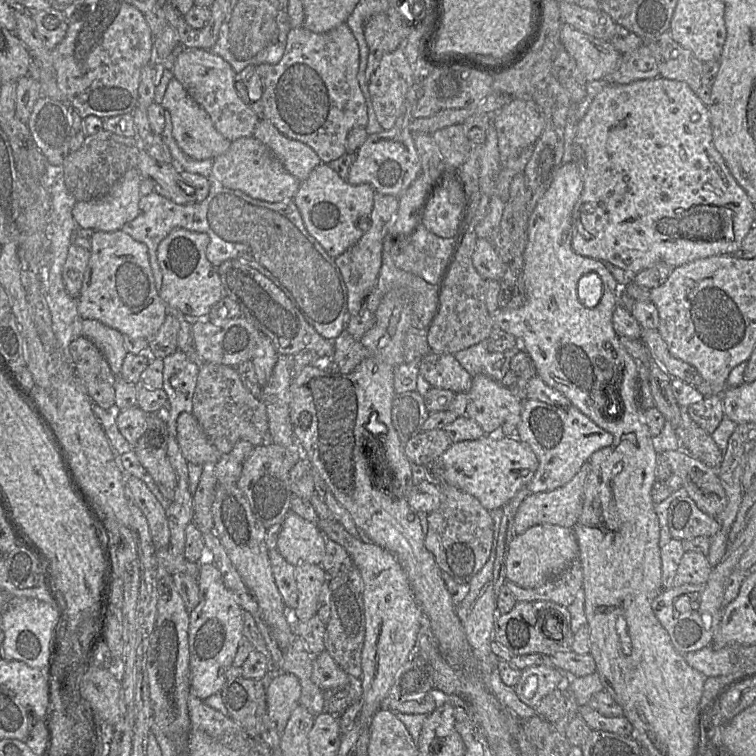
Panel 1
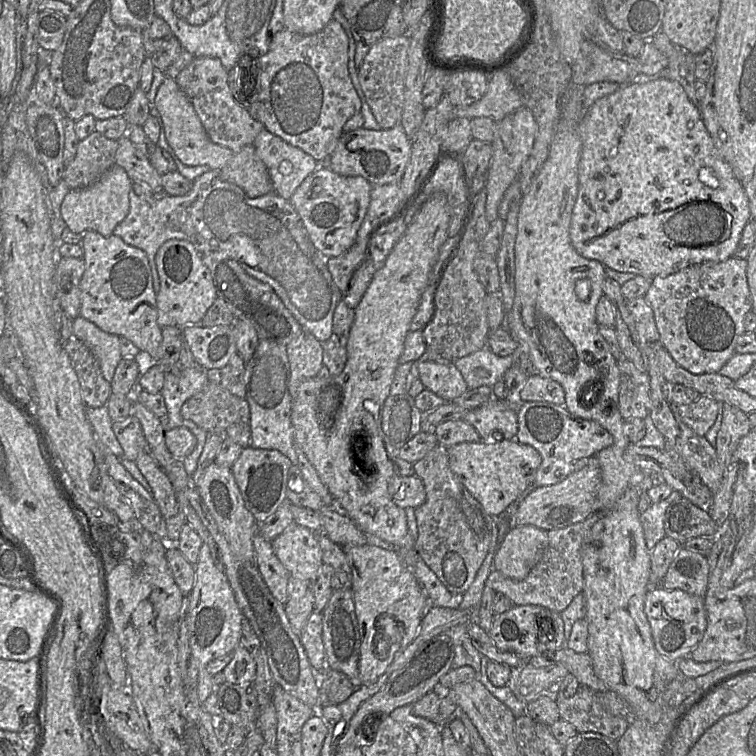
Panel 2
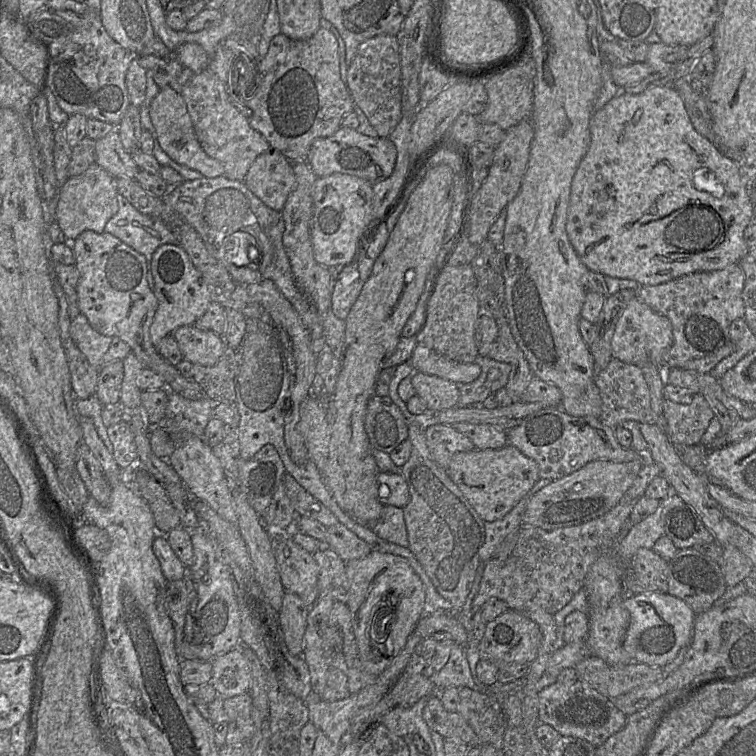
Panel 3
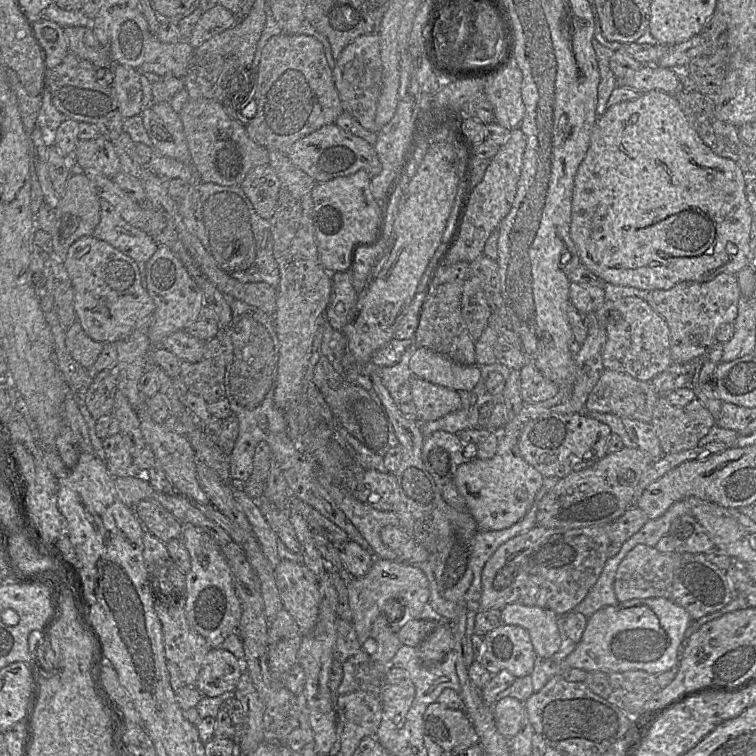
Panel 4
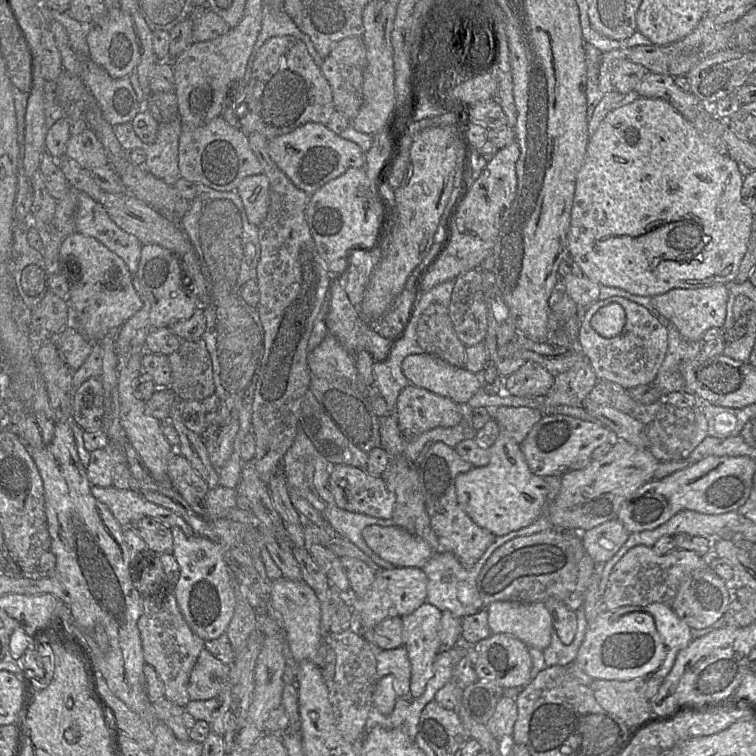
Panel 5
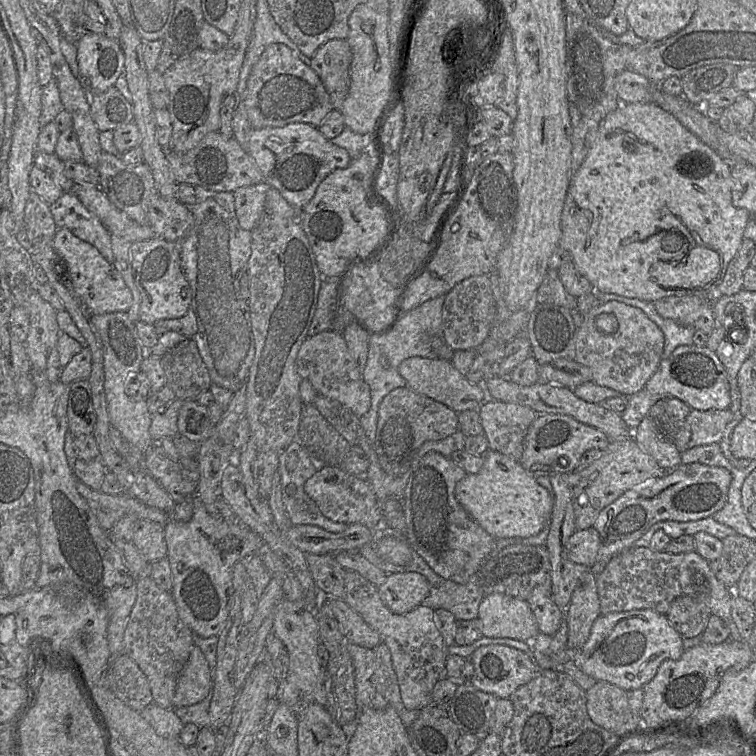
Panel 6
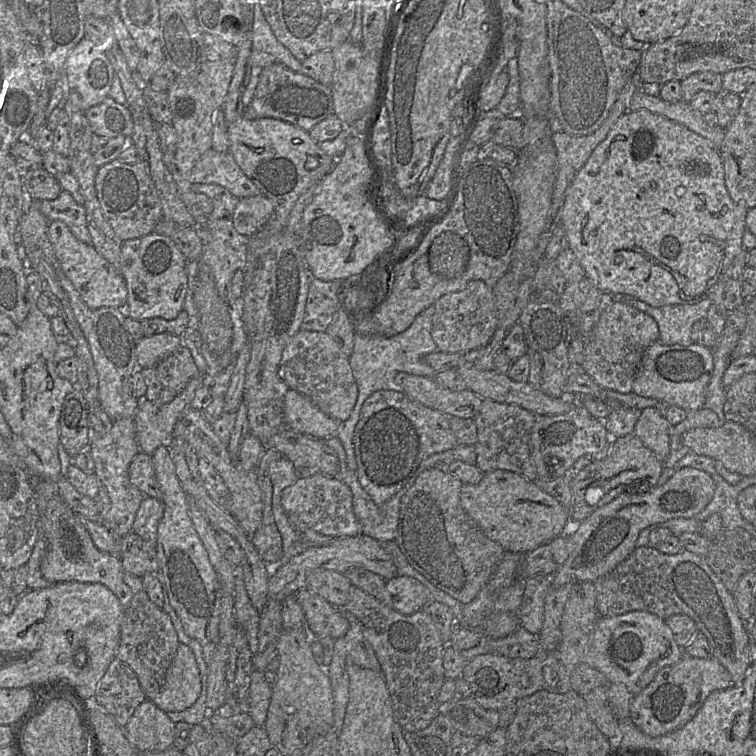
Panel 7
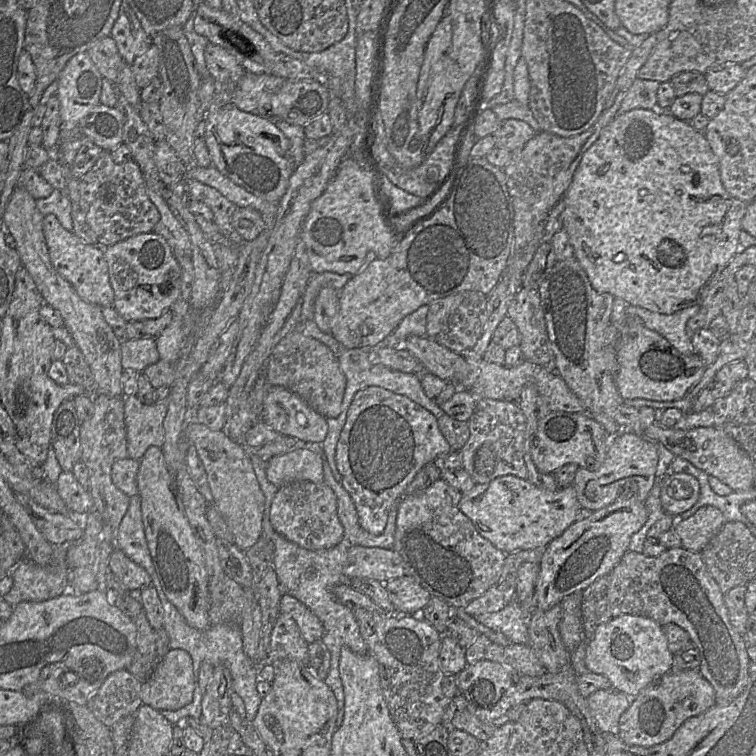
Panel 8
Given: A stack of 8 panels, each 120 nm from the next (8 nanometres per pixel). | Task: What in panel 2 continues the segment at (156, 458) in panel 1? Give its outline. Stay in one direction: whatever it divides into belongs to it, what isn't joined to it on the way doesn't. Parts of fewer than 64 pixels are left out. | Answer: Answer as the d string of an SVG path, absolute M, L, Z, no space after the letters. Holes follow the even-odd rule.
M143 451L135 460L136 466L149 483L152 496L159 506L164 519L178 512L175 490L163 469L148 451Z

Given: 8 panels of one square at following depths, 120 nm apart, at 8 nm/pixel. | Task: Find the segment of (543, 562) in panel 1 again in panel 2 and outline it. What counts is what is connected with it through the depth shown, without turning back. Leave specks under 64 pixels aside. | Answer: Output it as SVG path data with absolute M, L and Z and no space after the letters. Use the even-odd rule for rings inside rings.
M534 525L514 526L506 534L495 557L494 569L515 579L524 579L548 544L548 532Z

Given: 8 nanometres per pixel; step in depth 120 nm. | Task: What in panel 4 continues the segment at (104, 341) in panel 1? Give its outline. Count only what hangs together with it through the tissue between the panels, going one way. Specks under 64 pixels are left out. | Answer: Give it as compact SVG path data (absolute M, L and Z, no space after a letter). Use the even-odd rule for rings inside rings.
M78 320L66 330L65 343L73 359L86 369L95 363L104 346L90 338Z

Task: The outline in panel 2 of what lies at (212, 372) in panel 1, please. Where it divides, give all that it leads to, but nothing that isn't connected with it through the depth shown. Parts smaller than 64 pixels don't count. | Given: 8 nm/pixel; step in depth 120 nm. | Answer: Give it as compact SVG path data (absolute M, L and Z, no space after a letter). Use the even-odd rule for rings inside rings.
M212 382L186 400L180 414L207 433L224 434L230 425L249 424L250 421L250 407L245 398L237 397Z

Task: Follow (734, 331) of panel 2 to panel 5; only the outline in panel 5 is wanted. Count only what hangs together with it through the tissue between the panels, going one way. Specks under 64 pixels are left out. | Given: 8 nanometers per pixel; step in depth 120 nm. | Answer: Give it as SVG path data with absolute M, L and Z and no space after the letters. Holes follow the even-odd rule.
M715 284L697 289L675 288L652 297L655 310L673 324L687 341L701 341L710 328L722 328L727 312L728 285Z

